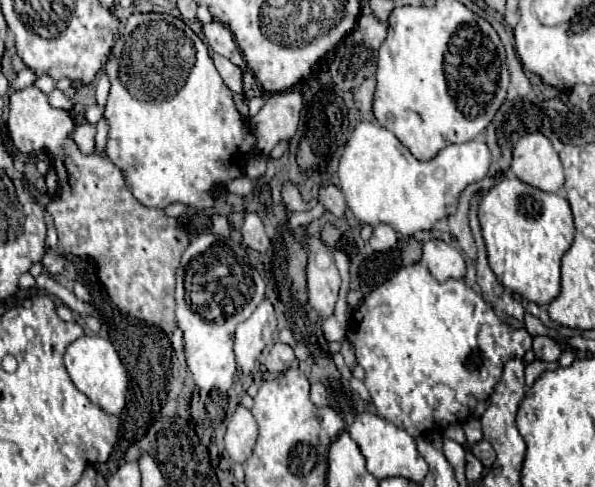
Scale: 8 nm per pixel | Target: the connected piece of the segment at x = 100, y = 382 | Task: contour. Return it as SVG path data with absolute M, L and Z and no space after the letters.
M84 335L84 337L76 339L66 349L64 365L66 365L66 371L72 377L74 385L94 405L98 405L102 411L106 411L110 415L122 413L124 403L126 403L126 391L128 391L128 373L118 357L114 345L110 343L110 339L98 337L98 335Z

